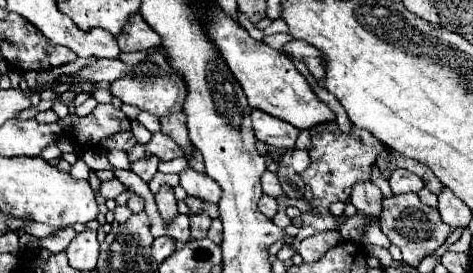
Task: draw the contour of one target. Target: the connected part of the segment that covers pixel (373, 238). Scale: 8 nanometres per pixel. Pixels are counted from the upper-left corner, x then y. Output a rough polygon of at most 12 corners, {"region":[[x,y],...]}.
{"region":[[367,224],[362,244],[379,245],[385,249],[391,246],[390,240],[380,227]]}

